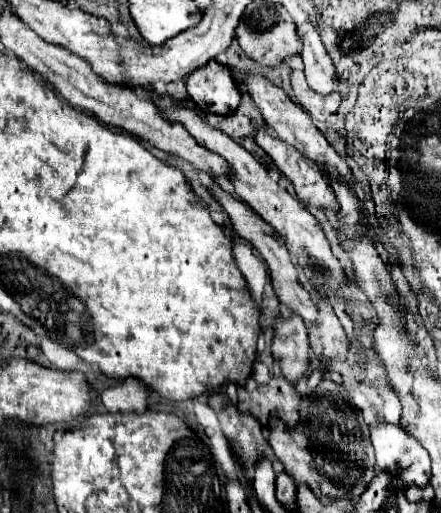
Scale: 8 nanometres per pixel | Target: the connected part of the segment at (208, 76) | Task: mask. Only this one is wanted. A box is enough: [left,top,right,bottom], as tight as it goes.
[185,60,239,114]

